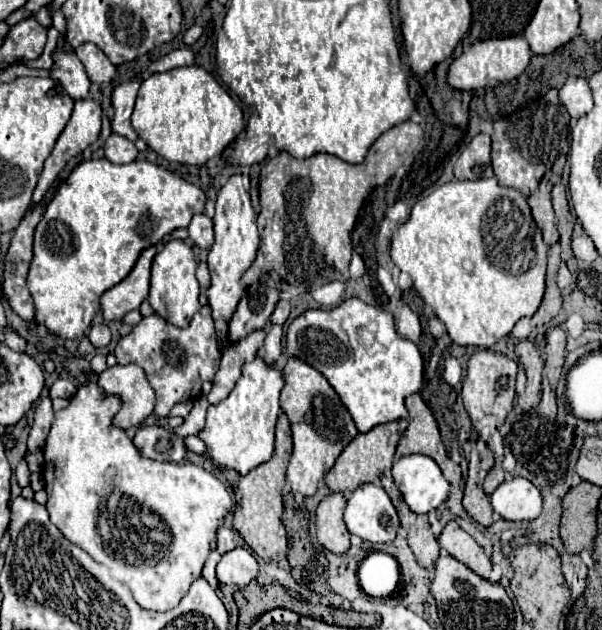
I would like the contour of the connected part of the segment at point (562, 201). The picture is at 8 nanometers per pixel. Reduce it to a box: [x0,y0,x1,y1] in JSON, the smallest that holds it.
[553,185,577,275]

